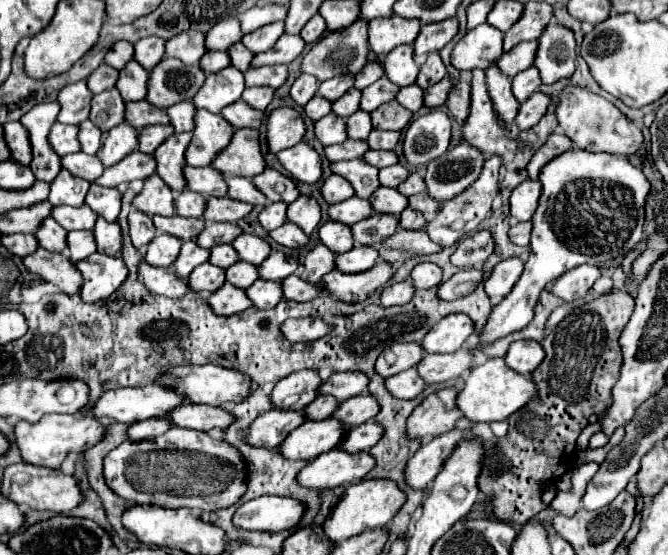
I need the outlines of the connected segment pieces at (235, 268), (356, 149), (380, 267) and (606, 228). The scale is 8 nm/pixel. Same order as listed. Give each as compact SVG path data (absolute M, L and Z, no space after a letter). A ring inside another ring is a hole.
M239 260L237 264L233 264L233 266L227 268L227 282L231 282L233 286L249 288L249 284L253 284L257 278L259 278L257 266L253 266L249 262Z
M345 140L343 144L327 146L327 148L325 148L325 156L327 156L331 162L339 162L339 160L361 158L367 150L369 150L369 146L365 144L365 140Z
M379 260L373 268L359 272L359 274L343 274L339 270L329 272L321 282L325 284L325 290L329 294L335 294L343 302L363 302L371 292L385 286L387 280L391 280L395 274L395 268L391 264L385 264L385 260Z
M569 150L557 158L553 158L539 174L539 182L543 184L543 192L539 198L539 208L533 216L533 232L531 232L531 256L525 262L525 270L519 282L513 286L509 296L505 296L491 312L489 322L483 330L479 342L493 342L503 338L515 330L525 328L525 324L533 318L533 308L539 300L543 288L557 280L557 276L565 274L571 268L589 262L607 262L631 252L641 236L643 236L643 206L649 194L649 180L643 176L639 168L635 168L627 158L611 156L605 152L583 152L583 150Z

